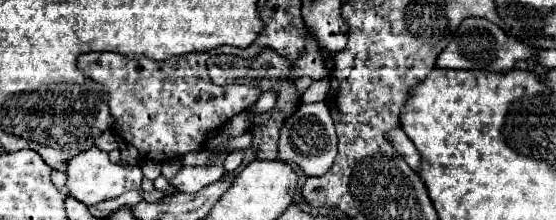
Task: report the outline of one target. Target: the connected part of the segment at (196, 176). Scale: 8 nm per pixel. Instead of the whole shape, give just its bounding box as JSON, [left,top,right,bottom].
[169,155,225,193]

